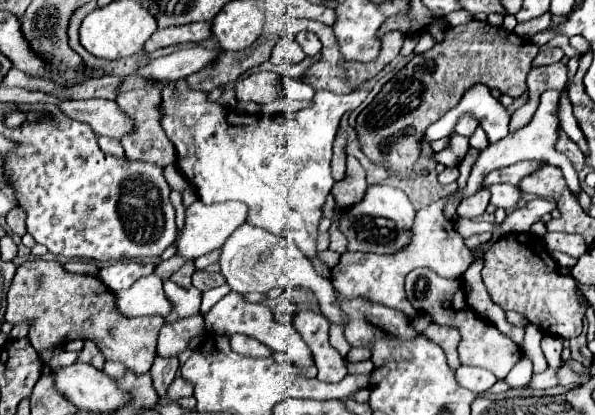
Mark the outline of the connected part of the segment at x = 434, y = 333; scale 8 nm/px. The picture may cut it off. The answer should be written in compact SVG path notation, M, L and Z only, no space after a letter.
M430 325L426 329L426 335L444 349L444 353L448 357L450 369L458 369L460 367L460 361L458 361L456 347L460 343L460 331L454 329L454 327L446 327L446 325Z

